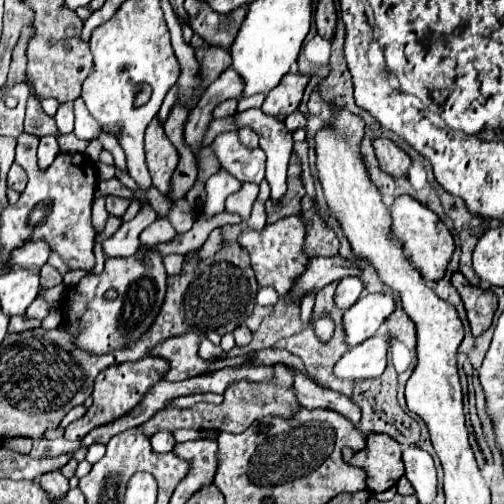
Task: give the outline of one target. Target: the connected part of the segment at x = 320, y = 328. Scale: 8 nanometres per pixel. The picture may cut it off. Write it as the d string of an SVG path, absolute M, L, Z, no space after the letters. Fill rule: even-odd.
M319 318L319 320L315 322L315 328L317 328L317 336L319 336L321 340L329 340L331 334L333 334L333 320L329 320L329 318Z

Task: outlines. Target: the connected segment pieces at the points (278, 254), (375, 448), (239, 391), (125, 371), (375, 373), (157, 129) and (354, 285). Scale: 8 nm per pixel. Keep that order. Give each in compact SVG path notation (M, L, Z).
M301 216L281 218L275 224L267 224L261 232L255 232L251 228L243 230L239 244L245 246L245 250L251 254L251 264L253 264L259 286L271 286L277 290L279 296L285 296L291 290L293 282L297 280L297 276L301 276L301 272L309 260L301 252L303 238L305 238L305 224L303 224Z
M377 432L367 434L363 450L343 450L343 460L365 470L367 488L371 492L385 492L405 474L401 464L401 446L391 436Z
M283 364L275 366L275 378L269 382L237 382L231 384L225 390L225 400L219 406L213 404L197 404L193 408L181 410L175 406L163 408L159 410L151 420L147 420L145 424L139 426L139 430L143 430L145 436L153 436L155 432L161 430L177 430L177 428L193 428L193 430L207 430L207 428L215 428L215 430L223 430L223 432L231 432L231 434L241 434L243 430L247 430L257 418L263 418L267 414L283 414L283 416L291 416L293 408L299 406L299 402L295 400L293 392L291 392L291 374L285 370Z
M143 356L141 360L135 362L123 362L105 368L97 378L95 378L95 390L93 390L93 404L89 406L87 414L75 422L71 422L65 428L65 438L67 440L81 440L87 432L91 432L97 426L109 424L111 420L117 420L125 414L129 414L149 392L149 388L155 382L161 382L169 370L169 362L161 356Z
M373 336L363 344L347 350L339 362L335 364L333 372L341 380L371 380L379 378L385 370L385 354L389 336Z
M157 116L151 120L151 124L145 130L145 154L147 154L147 166L153 178L153 186L161 194L167 194L171 176L179 162L179 152L165 136L165 130Z
M343 278L335 290L335 304L341 310L347 310L357 302L363 292L363 284L359 278Z

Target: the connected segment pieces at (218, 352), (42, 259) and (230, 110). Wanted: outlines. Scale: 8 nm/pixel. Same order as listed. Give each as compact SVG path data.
M203 338L203 342L199 346L199 356L203 356L203 358L217 358L217 356L225 356L225 354L223 354L223 350L219 346L213 346L207 338Z
M27 242L21 248L15 248L9 256L9 266L19 268L31 268L31 266L43 266L49 258L49 244L45 242Z
M236 99L226 100L215 107L212 116L214 119L233 116L237 111L237 105L238 101Z

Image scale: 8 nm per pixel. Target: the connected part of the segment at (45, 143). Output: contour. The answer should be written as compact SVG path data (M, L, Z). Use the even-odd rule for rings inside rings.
M43 136L43 138L41 138L41 144L39 144L39 152L37 152L41 168L47 168L47 166L55 160L57 154L59 154L57 138L55 138L55 136Z

